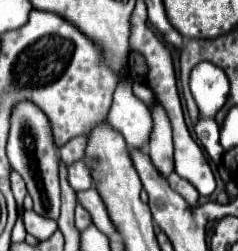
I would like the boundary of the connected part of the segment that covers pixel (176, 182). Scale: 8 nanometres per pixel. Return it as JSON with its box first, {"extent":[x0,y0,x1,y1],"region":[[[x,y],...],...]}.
{"extent":[168,172,198,206],"region":[[[172,172],[172,174],[168,176],[168,184],[170,184],[170,188],[176,190],[190,206],[196,206],[196,204],[198,204],[198,190],[196,190],[188,180],[184,180],[184,178],[180,178],[176,172]]]}

